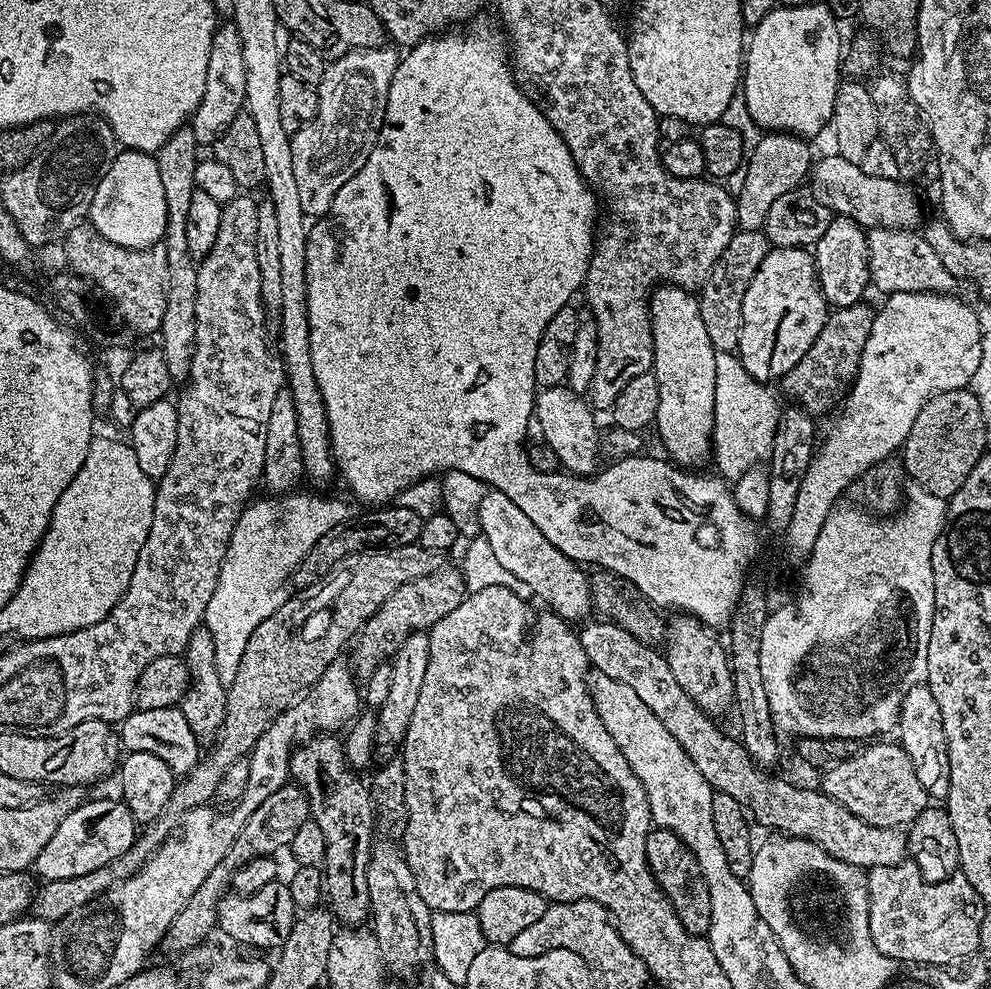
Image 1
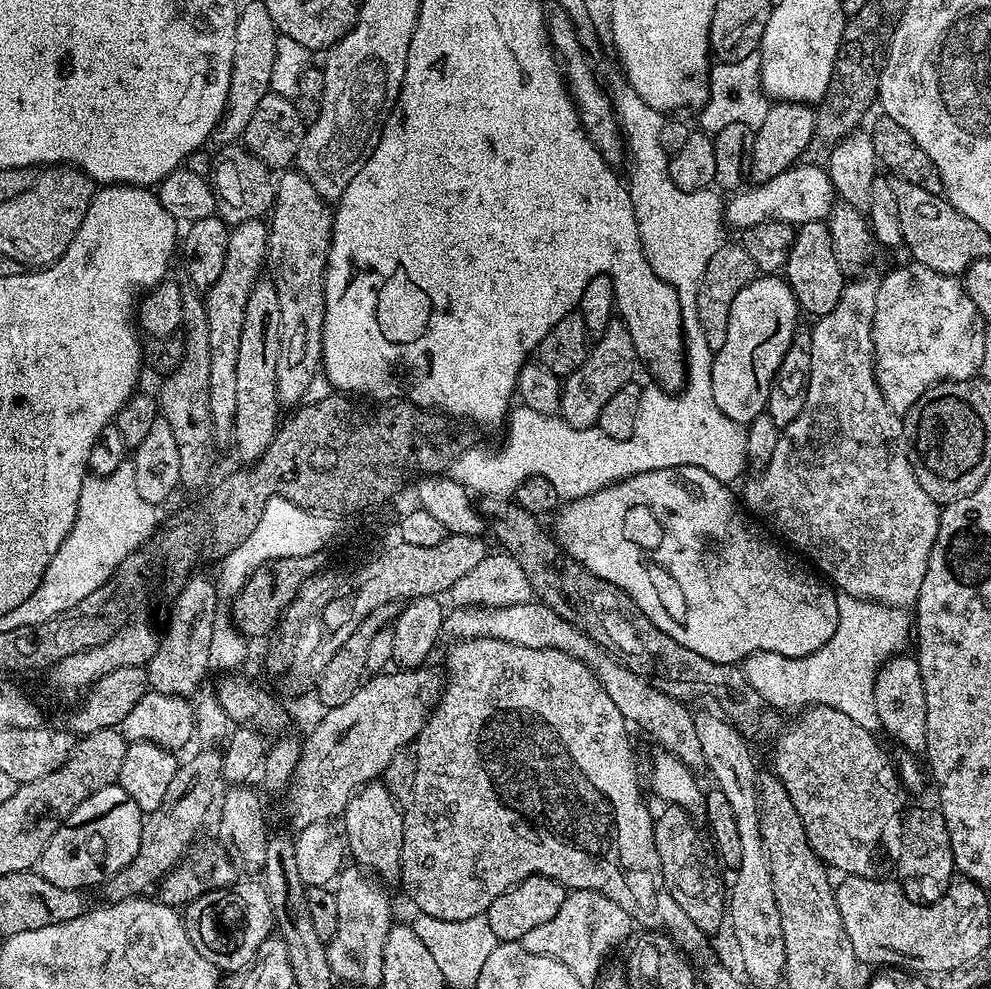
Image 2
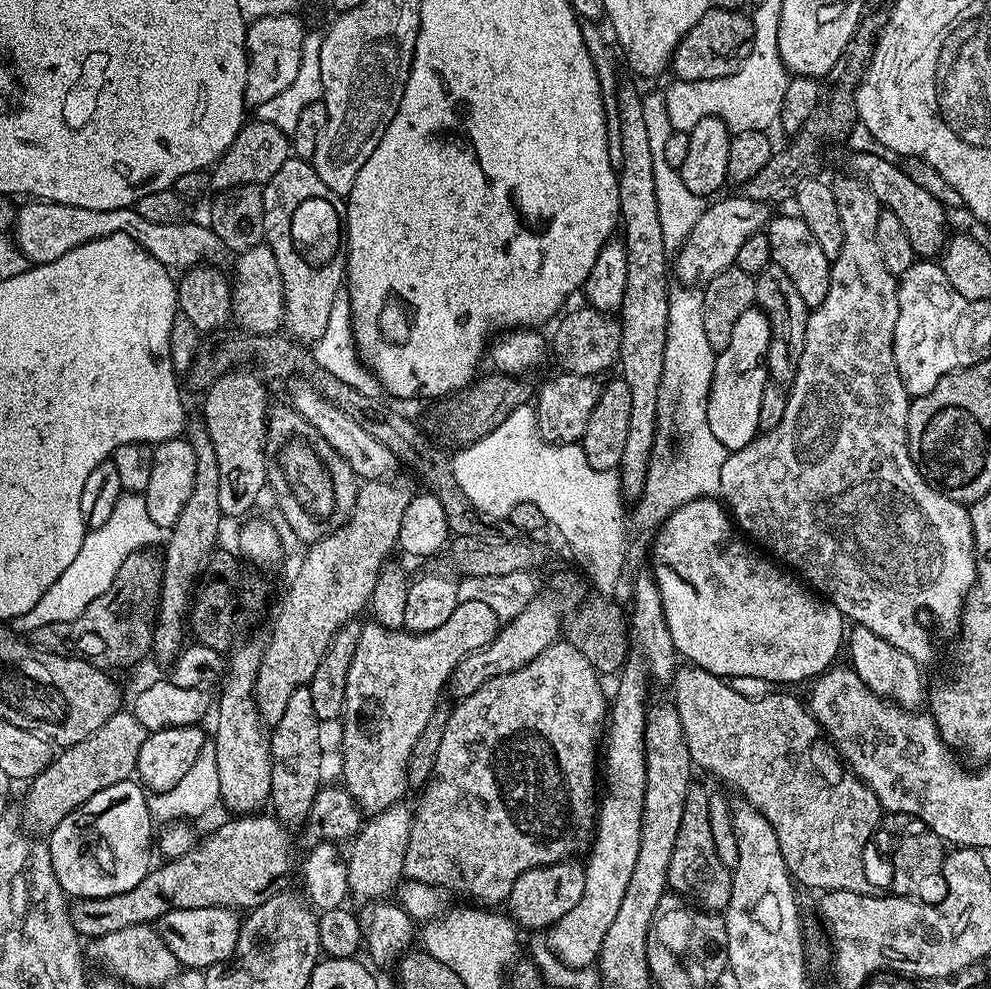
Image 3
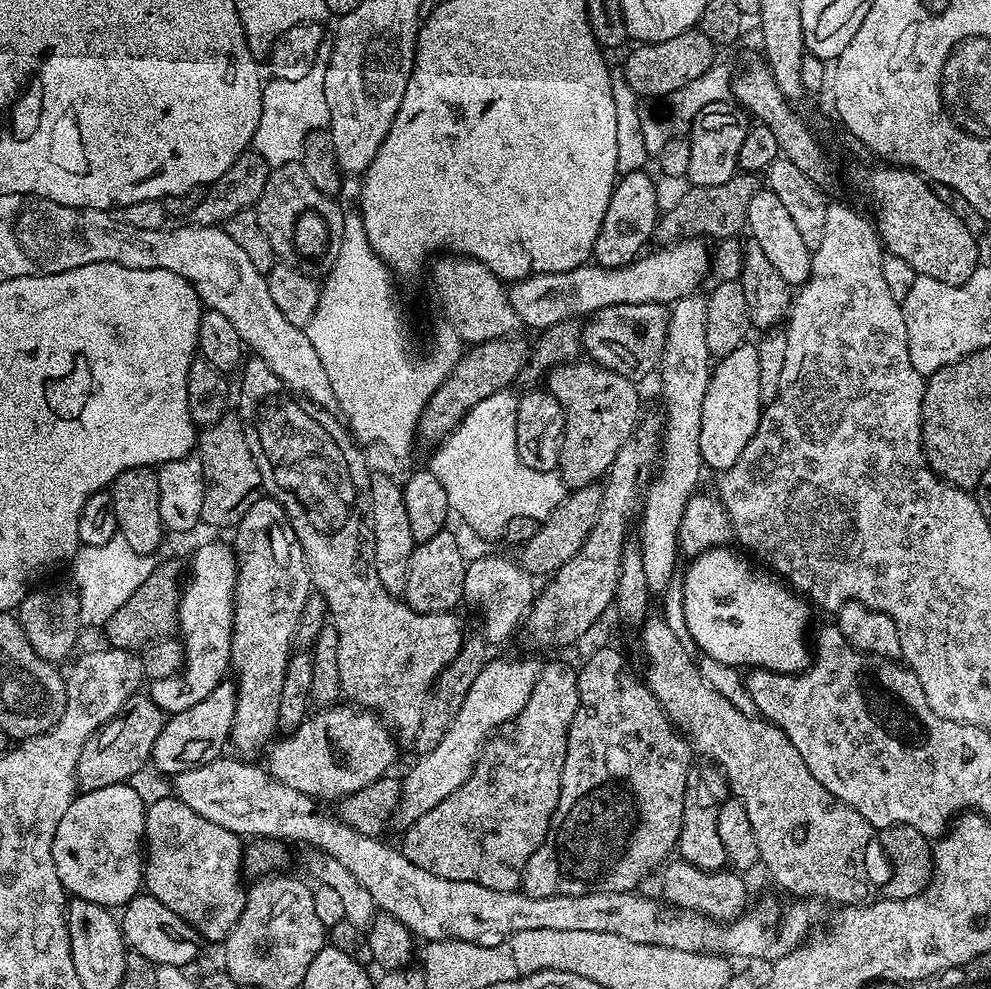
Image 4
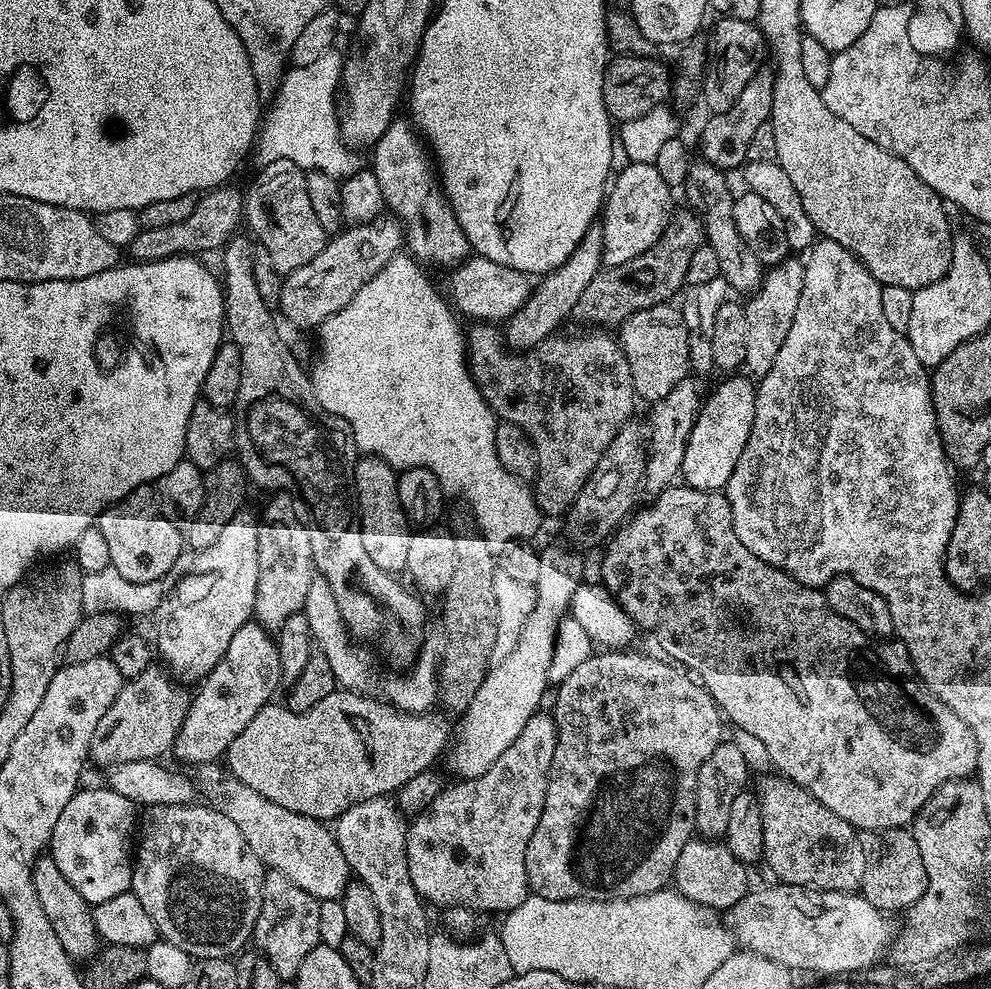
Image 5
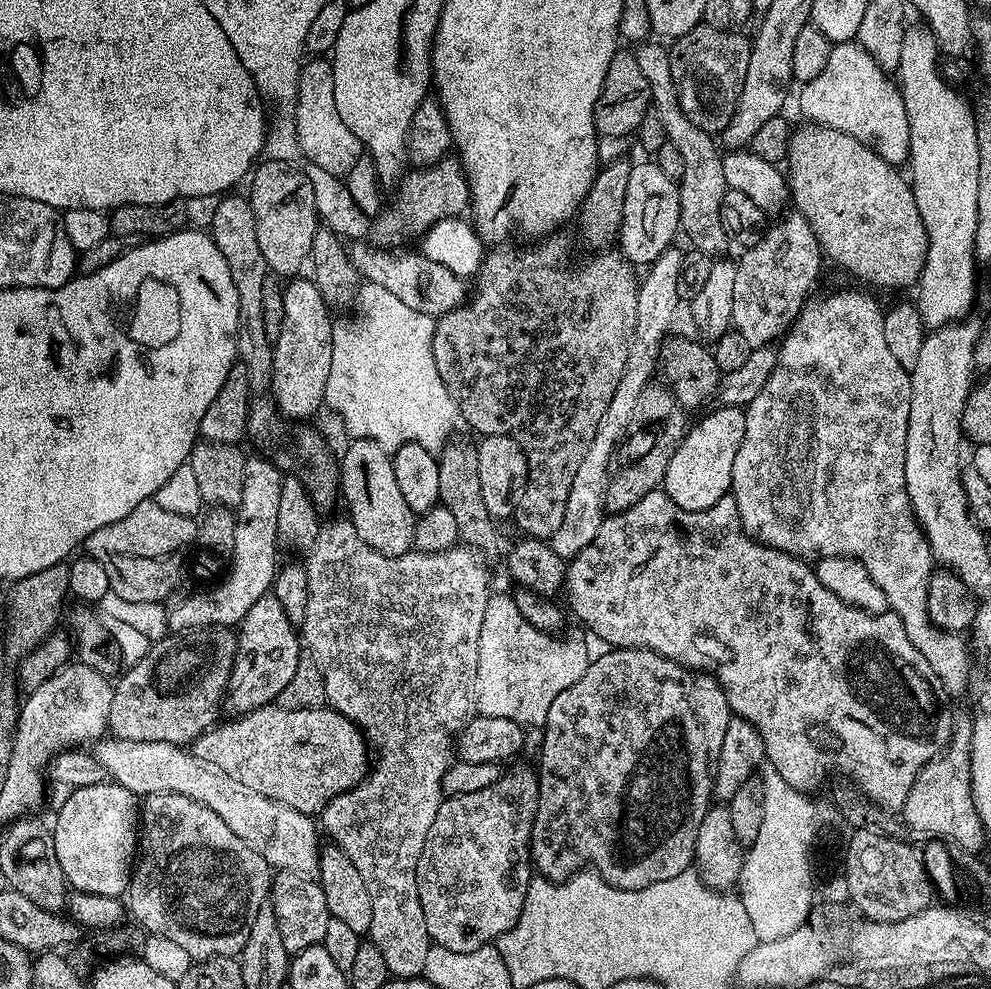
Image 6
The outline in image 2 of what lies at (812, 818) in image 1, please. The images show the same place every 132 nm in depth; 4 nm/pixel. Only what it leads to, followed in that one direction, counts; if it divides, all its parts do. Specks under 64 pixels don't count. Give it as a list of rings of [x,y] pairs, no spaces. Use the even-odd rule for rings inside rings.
[[[529,602],[505,608],[453,607],[445,615],[442,636],[448,642],[477,640],[486,636],[511,644],[530,646],[536,650],[553,648],[570,654],[582,661],[597,676],[600,685],[604,687],[606,694],[610,694],[610,699],[614,701],[614,706],[618,706],[624,719],[633,725],[641,724],[652,732],[653,738],[660,743],[659,747],[663,751],[677,756],[683,764],[687,764],[693,770],[699,769],[704,763],[702,746],[698,746],[696,716],[688,713],[689,705],[664,693],[649,677],[639,676],[628,669],[609,649],[589,637],[578,626],[572,625],[566,618],[562,618],[561,614],[556,614],[548,604]]]

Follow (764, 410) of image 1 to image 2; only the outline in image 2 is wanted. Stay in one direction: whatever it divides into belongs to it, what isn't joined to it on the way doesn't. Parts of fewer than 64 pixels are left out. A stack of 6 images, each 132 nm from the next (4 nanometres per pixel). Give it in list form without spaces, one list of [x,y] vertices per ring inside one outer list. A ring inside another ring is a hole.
[[[636,146],[630,153],[632,165],[626,175],[626,187],[634,206],[644,256],[654,272],[680,295],[686,349],[683,388],[673,394],[655,382],[645,383],[640,389],[634,434],[625,440],[610,438],[599,427],[572,428],[555,415],[523,406],[513,407],[506,421],[508,433],[504,436],[504,445],[493,456],[473,446],[451,466],[454,479],[473,493],[485,492],[488,498],[508,498],[524,480],[541,476],[554,486],[560,498],[569,501],[650,470],[698,466],[726,485],[745,475],[748,430],[745,425],[726,418],[712,397],[714,353],[706,342],[706,334],[702,334],[696,313],[696,291],[702,274],[706,274],[710,258],[726,243],[726,204],[723,199],[720,201],[721,193],[716,190],[678,190],[668,173],[668,162],[646,162],[652,154],[654,146],[646,146],[644,150]]]

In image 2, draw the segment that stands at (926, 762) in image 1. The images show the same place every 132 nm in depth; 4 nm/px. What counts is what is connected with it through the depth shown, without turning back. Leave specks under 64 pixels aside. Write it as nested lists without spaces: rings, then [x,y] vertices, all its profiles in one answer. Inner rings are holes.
[[[901,654],[892,657],[883,664],[876,674],[876,686],[874,688],[874,706],[878,710],[880,728],[888,731],[898,743],[904,747],[903,751],[908,754],[920,754],[926,746],[926,690],[922,686],[922,674],[920,663],[915,655]]]

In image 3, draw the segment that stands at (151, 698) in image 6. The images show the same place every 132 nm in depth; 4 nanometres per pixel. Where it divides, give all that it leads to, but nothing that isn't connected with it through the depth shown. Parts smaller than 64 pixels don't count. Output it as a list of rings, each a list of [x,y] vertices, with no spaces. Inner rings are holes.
[[[121,710],[112,715],[106,726],[94,730],[90,738],[82,738],[82,742],[74,742],[69,748],[53,755],[52,761],[30,781],[32,789],[28,792],[27,827],[36,834],[50,834],[58,822],[66,818],[66,814],[82,806],[82,802],[94,798],[98,790],[106,790],[106,786],[133,779],[138,754],[148,734],[148,729],[138,722],[132,711]]]

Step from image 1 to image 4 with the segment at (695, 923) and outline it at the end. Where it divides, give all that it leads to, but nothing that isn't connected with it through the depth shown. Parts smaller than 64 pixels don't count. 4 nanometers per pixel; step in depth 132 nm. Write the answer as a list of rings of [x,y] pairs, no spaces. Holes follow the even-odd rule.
[[[700,762],[689,768],[678,845],[679,859],[707,872],[719,872],[728,864],[726,850],[722,847],[722,841],[718,835],[718,810],[721,802],[729,799],[729,796],[728,779],[720,773],[715,764]]]

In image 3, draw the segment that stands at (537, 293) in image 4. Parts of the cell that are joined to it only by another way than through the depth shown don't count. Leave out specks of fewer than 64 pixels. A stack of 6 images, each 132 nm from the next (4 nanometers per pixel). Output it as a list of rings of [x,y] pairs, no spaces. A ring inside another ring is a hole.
[[[743,194],[720,199],[713,199],[705,207],[702,218],[698,218],[694,230],[690,230],[686,242],[675,253],[674,274],[675,277],[677,274],[683,285],[703,286],[722,274],[722,270],[733,267],[738,258],[738,249],[745,244],[746,238],[761,231],[770,219],[769,205],[763,204],[761,200],[751,200]]]

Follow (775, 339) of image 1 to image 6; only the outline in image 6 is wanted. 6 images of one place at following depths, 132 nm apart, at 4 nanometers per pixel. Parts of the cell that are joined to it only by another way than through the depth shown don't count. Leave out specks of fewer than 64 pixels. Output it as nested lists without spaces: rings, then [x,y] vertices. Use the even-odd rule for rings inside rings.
[[[717,406],[713,412],[707,412],[703,413],[705,416],[693,428],[691,425],[685,431],[674,458],[670,458],[670,462],[666,466],[666,474],[664,475],[664,483],[662,485],[662,491],[679,508],[690,510],[691,512],[706,510],[710,506],[714,506],[714,502],[718,502],[724,496],[729,495],[732,487],[732,475],[734,474],[734,458],[737,456],[738,446],[742,446],[742,438],[746,434],[745,409]]]

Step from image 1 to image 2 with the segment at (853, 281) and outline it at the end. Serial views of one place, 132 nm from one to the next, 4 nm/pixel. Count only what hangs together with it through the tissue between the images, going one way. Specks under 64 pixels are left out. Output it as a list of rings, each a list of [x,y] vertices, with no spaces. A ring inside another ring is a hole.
[[[825,221],[806,222],[796,228],[796,237],[792,239],[786,265],[786,279],[805,313],[813,312],[813,317],[819,318],[830,314],[830,310],[838,306],[838,298],[842,298],[844,293],[846,274],[834,256],[834,246]]]

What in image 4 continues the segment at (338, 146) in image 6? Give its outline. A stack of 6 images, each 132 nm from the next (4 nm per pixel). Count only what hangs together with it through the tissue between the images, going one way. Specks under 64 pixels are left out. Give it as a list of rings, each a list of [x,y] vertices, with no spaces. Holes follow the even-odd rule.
[[[325,33],[322,45],[318,46],[318,58],[305,77],[292,81],[272,80],[263,87],[262,114],[251,145],[269,167],[297,163],[302,155],[305,136],[328,125],[329,106],[326,103],[324,82],[330,54],[333,53],[333,38],[333,33]]]

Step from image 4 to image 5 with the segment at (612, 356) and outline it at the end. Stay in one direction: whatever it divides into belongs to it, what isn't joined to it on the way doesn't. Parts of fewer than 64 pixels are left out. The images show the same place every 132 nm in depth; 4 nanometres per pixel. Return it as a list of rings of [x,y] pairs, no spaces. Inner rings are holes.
[[[669,302],[650,306],[646,310],[638,310],[630,314],[618,326],[620,348],[626,354],[628,364],[632,368],[632,381],[637,397],[641,401],[655,402],[666,398],[678,382],[690,376],[690,342],[684,321],[683,311]]]

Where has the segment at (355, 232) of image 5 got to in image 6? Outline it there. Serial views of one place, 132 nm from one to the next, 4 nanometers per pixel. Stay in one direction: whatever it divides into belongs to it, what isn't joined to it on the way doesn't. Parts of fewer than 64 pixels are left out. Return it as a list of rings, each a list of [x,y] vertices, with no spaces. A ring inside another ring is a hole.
[[[449,154],[431,166],[416,166],[399,181],[392,208],[379,213],[374,220],[374,236],[384,246],[396,246],[400,236],[423,237],[440,220],[460,218],[469,211],[472,195],[468,176],[455,155]]]

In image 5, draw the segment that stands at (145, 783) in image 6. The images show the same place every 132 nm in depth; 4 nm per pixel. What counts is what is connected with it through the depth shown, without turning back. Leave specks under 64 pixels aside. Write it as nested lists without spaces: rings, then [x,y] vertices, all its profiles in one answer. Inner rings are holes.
[[[219,763],[201,764],[195,769],[194,783],[201,793],[211,796],[215,807],[220,809],[238,830],[242,830],[242,838],[258,854],[265,869],[286,874],[294,886],[302,886],[306,894],[317,900],[339,900],[350,882],[350,869],[342,850],[338,846],[333,829],[327,823],[309,816],[298,814],[294,810],[286,810],[258,794],[258,790],[250,790],[235,776],[226,774]]]

